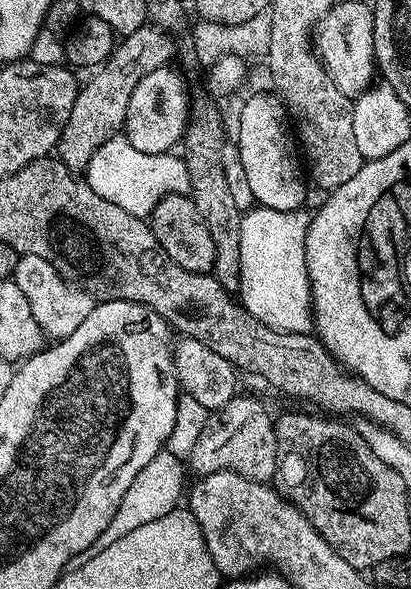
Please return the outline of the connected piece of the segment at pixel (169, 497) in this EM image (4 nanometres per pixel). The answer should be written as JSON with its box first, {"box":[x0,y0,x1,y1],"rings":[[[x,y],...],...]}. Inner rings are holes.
{"box":[66,449,185,572],"rings":[[[166,449],[161,450],[155,455],[155,458],[151,459],[151,463],[147,463],[147,466],[143,467],[142,471],[135,477],[131,486],[127,489],[127,493],[123,495],[123,499],[120,501],[119,511],[115,513],[111,523],[107,525],[106,530],[99,535],[98,539],[95,539],[94,543],[91,543],[90,547],[87,547],[86,551],[81,551],[79,555],[75,555],[72,560],[67,563],[66,572],[77,571],[84,564],[100,554],[105,548],[111,547],[116,540],[123,539],[124,535],[127,535],[130,531],[135,531],[138,527],[143,527],[146,523],[151,523],[152,520],[159,519],[160,516],[164,516],[170,513],[171,510],[178,508],[180,504],[180,497],[182,500],[185,486],[183,487],[183,467],[185,471],[185,465],[182,458],[173,455]]]}

